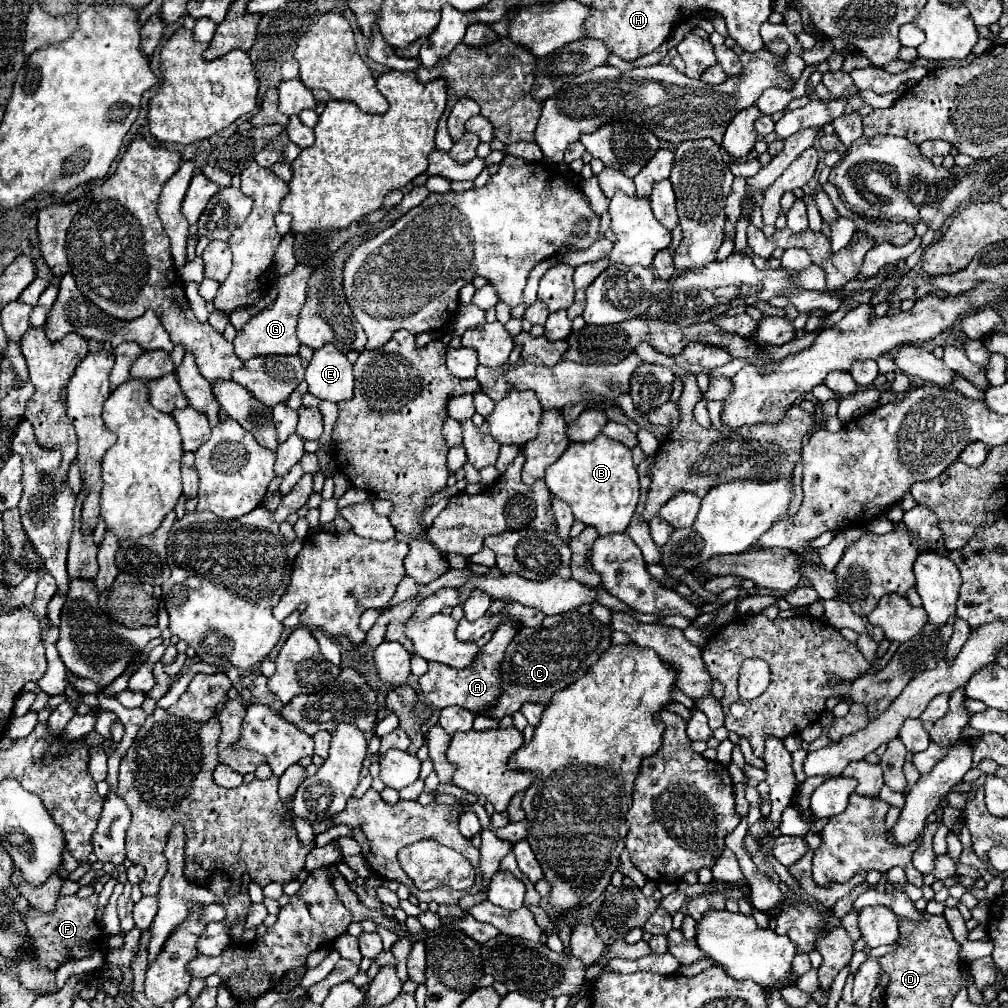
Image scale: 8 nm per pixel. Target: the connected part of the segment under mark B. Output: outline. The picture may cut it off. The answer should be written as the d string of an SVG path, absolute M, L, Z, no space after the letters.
M598 435L590 443L570 443L564 455L546 469L544 481L554 497L572 507L578 521L596 527L600 535L624 533L640 497L638 473L630 449L604 435Z

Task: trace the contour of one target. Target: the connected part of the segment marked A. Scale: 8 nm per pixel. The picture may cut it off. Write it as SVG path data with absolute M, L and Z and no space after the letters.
M504 621L498 631L492 635L492 639L480 649L478 657L474 663L466 669L452 669L448 665L438 665L438 663L428 663L428 671L418 679L426 681L426 701L434 707L450 707L458 705L468 709L470 713L484 713L488 707L494 705L494 701L502 693L502 683L500 683L500 663L504 659L504 649L516 635L516 627L510 621Z

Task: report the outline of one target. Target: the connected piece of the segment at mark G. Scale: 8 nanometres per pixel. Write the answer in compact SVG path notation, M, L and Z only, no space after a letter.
M298 267L290 273L290 275L282 275L276 281L276 289L278 289L278 297L274 301L274 305L270 309L260 311L256 317L252 317L236 335L234 339L234 347L236 347L236 355L242 361L248 361L252 357L258 355L296 355L300 341L296 337L296 321L298 321L298 313L306 301L306 283L312 275L312 267Z

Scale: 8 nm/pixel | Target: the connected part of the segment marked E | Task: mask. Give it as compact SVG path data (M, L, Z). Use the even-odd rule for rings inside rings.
M332 343L314 351L310 365L306 367L308 391L322 401L348 401L354 391L352 363Z

